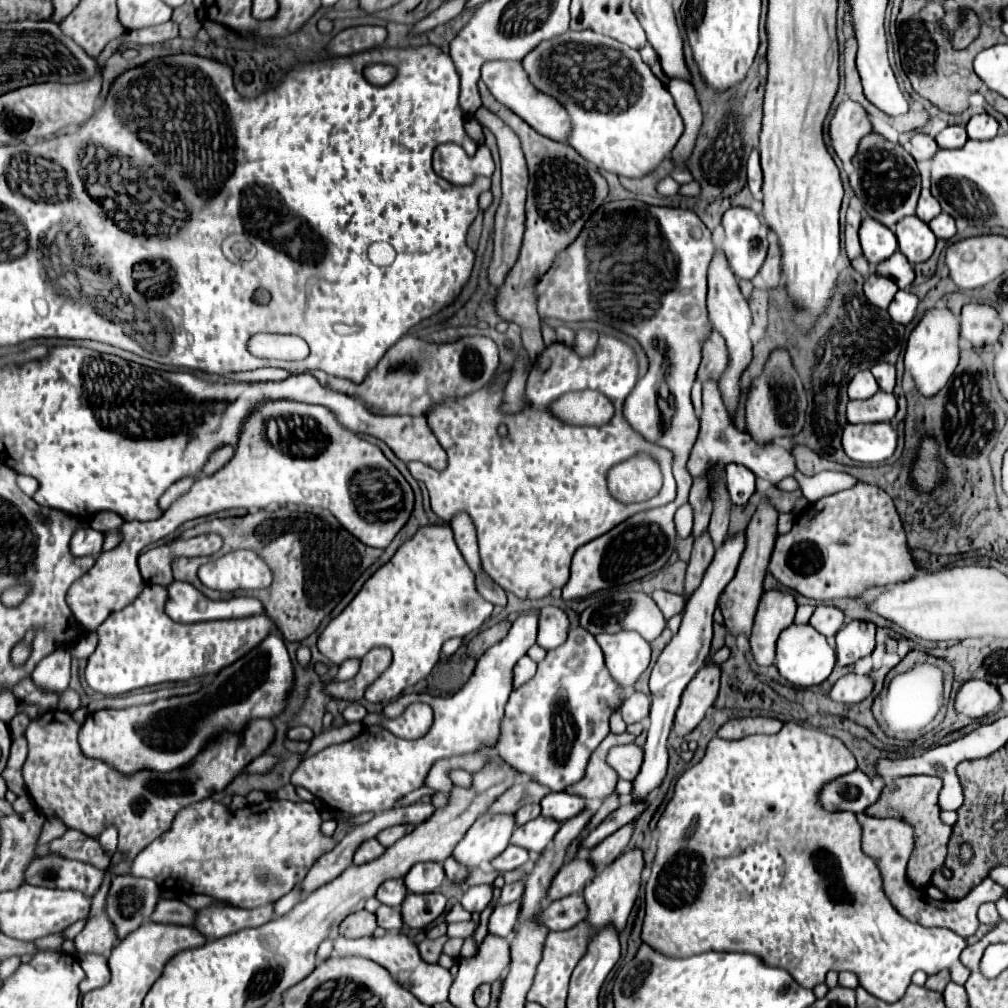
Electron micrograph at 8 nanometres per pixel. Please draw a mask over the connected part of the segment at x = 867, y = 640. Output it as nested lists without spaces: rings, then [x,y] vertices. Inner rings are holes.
[[[851,620],[835,634],[835,654],[839,666],[855,664],[875,648],[875,624]]]

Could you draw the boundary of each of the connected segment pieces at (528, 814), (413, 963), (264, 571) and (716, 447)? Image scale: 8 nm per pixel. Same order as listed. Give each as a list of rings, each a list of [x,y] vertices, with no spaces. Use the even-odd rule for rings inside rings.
[[[527,804],[523,808],[519,808],[519,812],[515,812],[515,824],[523,826],[525,822],[537,818],[541,814],[541,806],[539,804]]]
[[[337,934],[333,938],[333,956],[363,956],[363,958],[369,958],[369,960],[381,964],[383,968],[387,968],[387,972],[393,976],[393,980],[397,980],[403,988],[413,992],[417,996],[417,1000],[427,1006],[445,1002],[449,998],[449,988],[453,984],[453,976],[449,974],[449,970],[441,968],[439,964],[425,964],[419,958],[417,946],[405,934],[403,936],[401,934],[383,936],[383,938],[359,938],[359,940],[343,938]]]
[[[235,550],[219,560],[203,564],[201,582],[219,590],[267,588],[273,582],[273,572],[257,552]]]
[[[705,380],[703,382],[703,414],[701,414],[701,434],[697,436],[697,442],[691,450],[691,456],[687,460],[687,472],[697,478],[703,476],[707,472],[709,464],[715,462],[723,462],[723,464],[743,464],[745,468],[749,468],[755,476],[769,480],[771,484],[777,484],[779,480],[793,476],[793,472],[797,470],[795,466],[795,458],[791,456],[789,450],[785,450],[783,446],[775,444],[775,442],[767,442],[767,444],[759,444],[753,436],[747,436],[747,432],[739,432],[727,418],[727,412],[723,408],[721,396],[719,396],[719,388],[715,384],[715,380]]]

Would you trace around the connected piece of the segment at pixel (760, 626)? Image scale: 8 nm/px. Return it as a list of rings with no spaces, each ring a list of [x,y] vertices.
[[[767,592],[759,600],[755,626],[751,634],[751,652],[759,666],[771,666],[775,660],[775,642],[779,634],[793,624],[797,604],[791,594]]]

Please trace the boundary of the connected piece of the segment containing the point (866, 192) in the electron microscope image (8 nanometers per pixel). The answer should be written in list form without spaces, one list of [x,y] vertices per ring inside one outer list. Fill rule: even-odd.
[[[873,130],[863,136],[863,140],[859,140],[859,148],[857,154],[851,158],[851,164],[853,172],[849,174],[849,184],[871,218],[893,230],[901,218],[915,214],[921,190],[921,176],[915,160],[901,144],[889,142]]]

